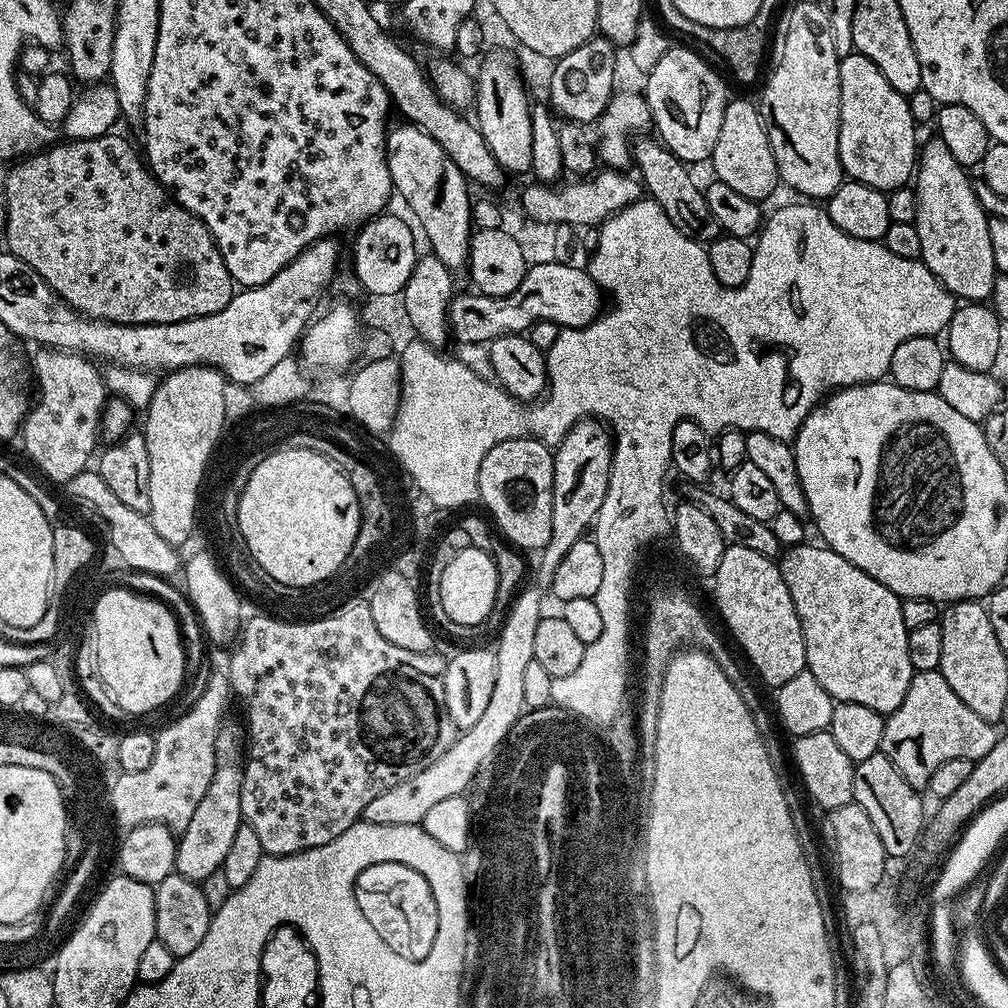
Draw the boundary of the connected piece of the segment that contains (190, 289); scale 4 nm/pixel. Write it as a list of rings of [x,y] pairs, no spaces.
[[[116,135],[68,140],[57,148],[45,147],[9,167],[13,168],[4,180],[4,236],[8,239],[7,251],[22,258],[22,262],[29,264],[75,312],[81,312],[91,320],[105,320],[111,324],[169,324],[222,310],[222,306],[226,306],[234,294],[234,281],[226,270],[226,262],[222,262],[222,254],[216,249],[210,230],[199,218],[172,199],[168,189],[152,175],[141,153],[132,149],[131,142]]]

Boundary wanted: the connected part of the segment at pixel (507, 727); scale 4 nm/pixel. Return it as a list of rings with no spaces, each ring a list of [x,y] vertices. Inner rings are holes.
[[[523,592],[515,597],[514,603],[509,607],[504,617],[504,627],[501,628],[494,644],[494,694],[490,694],[490,703],[482,713],[482,718],[478,718],[474,726],[463,729],[450,746],[450,750],[446,750],[446,754],[438,758],[438,762],[430,762],[430,766],[426,766],[426,770],[422,770],[414,778],[406,778],[406,782],[398,782],[398,786],[390,786],[390,790],[372,799],[363,814],[367,823],[378,826],[423,825],[426,813],[435,804],[445,798],[464,796],[467,788],[471,789],[477,783],[485,765],[503,749],[504,740],[510,734],[511,728],[526,711],[522,698],[526,691],[526,666],[530,666],[530,662],[535,658],[534,632],[538,629],[542,617],[539,594]]]

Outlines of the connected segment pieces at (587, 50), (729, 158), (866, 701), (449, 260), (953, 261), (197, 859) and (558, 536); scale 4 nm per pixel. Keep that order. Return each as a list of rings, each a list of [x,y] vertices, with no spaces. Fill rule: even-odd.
[[[596,34],[553,63],[556,65],[553,66],[552,77],[548,80],[548,96],[552,99],[551,107],[557,113],[560,111],[565,116],[565,121],[595,122],[606,110],[614,91],[611,52],[614,52],[614,45],[602,35]]]
[[[729,99],[722,114],[722,130],[718,130],[718,142],[712,151],[710,165],[712,164],[713,170],[716,171],[715,179],[726,182],[726,186],[738,190],[738,194],[746,198],[764,202],[775,190],[776,184],[778,185],[778,169],[776,156],[770,146],[765,117],[761,109],[757,108],[748,100]]]
[[[805,542],[785,547],[778,560],[780,573],[790,590],[802,626],[807,671],[822,682],[833,701],[858,702],[881,714],[898,710],[902,698],[906,698],[906,690],[910,690],[914,675],[910,666],[909,631],[906,622],[902,622],[901,597],[842,558],[833,548],[816,544]]]
[[[403,126],[404,128],[396,128],[387,133],[386,136],[386,155],[388,157],[388,169],[390,170],[390,178],[392,179],[392,187],[394,189],[395,195],[401,196],[404,199],[404,204],[409,208],[410,211],[416,215],[415,223],[418,225],[420,223],[420,228],[424,231],[424,236],[428,239],[428,244],[430,247],[431,255],[437,256],[442,262],[442,266],[449,268],[454,274],[459,273],[467,265],[468,262],[468,244],[472,241],[472,234],[474,231],[474,225],[472,223],[472,202],[473,197],[468,196],[468,188],[470,189],[469,181],[462,174],[462,170],[458,170],[458,166],[454,166],[454,162],[446,154],[446,150],[442,150],[442,146],[438,146],[438,142],[434,142],[434,138],[430,138],[421,128],[415,126]]]
[[[932,138],[928,145],[921,147],[918,152],[918,167],[914,173],[914,191],[919,210],[916,211],[916,229],[918,238],[922,238],[922,254],[920,259],[932,271],[941,284],[953,296],[964,302],[984,302],[996,291],[996,263],[994,250],[990,247],[990,226],[988,213],[976,201],[976,192],[972,189],[972,180],[965,169],[946,150],[946,142]]]
[[[227,721],[221,725],[218,738],[215,739],[216,768],[214,778],[204,799],[198,802],[189,825],[179,835],[176,845],[176,872],[194,881],[201,881],[223,867],[226,853],[240,825],[243,824],[241,814],[242,778],[244,777],[244,753],[246,750],[246,734],[243,725]]]
[[[585,418],[579,420],[571,430],[562,438],[560,444],[555,445],[552,465],[554,466],[554,482],[552,483],[552,509],[550,510],[550,542],[539,553],[540,576],[544,582],[551,581],[554,570],[562,558],[570,551],[574,542],[585,539],[584,532],[593,527],[598,510],[606,498],[606,486],[610,482],[612,469],[612,437],[609,429],[599,420]]]

